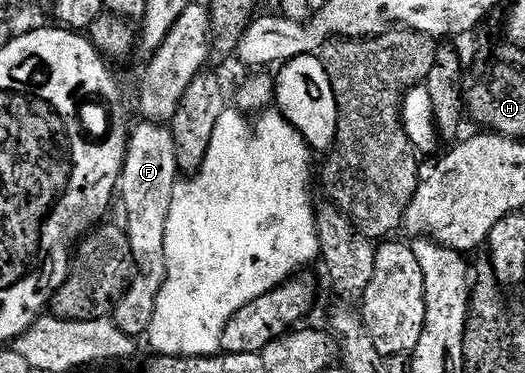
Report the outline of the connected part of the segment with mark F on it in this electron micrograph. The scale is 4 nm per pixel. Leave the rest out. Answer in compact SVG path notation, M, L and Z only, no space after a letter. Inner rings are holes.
M143 120L142 125L135 124L130 131L130 141L126 145L126 158L122 168L122 178L118 180L117 192L122 197L122 205L126 208L124 228L130 237L135 257L134 277L126 288L126 293L118 301L112 312L112 320L125 335L135 339L149 334L152 315L156 315L156 299L160 295L160 287L166 278L166 256L164 255L164 231L168 227L168 211L172 207L172 191L180 180L178 168L178 152L174 136L165 124Z

